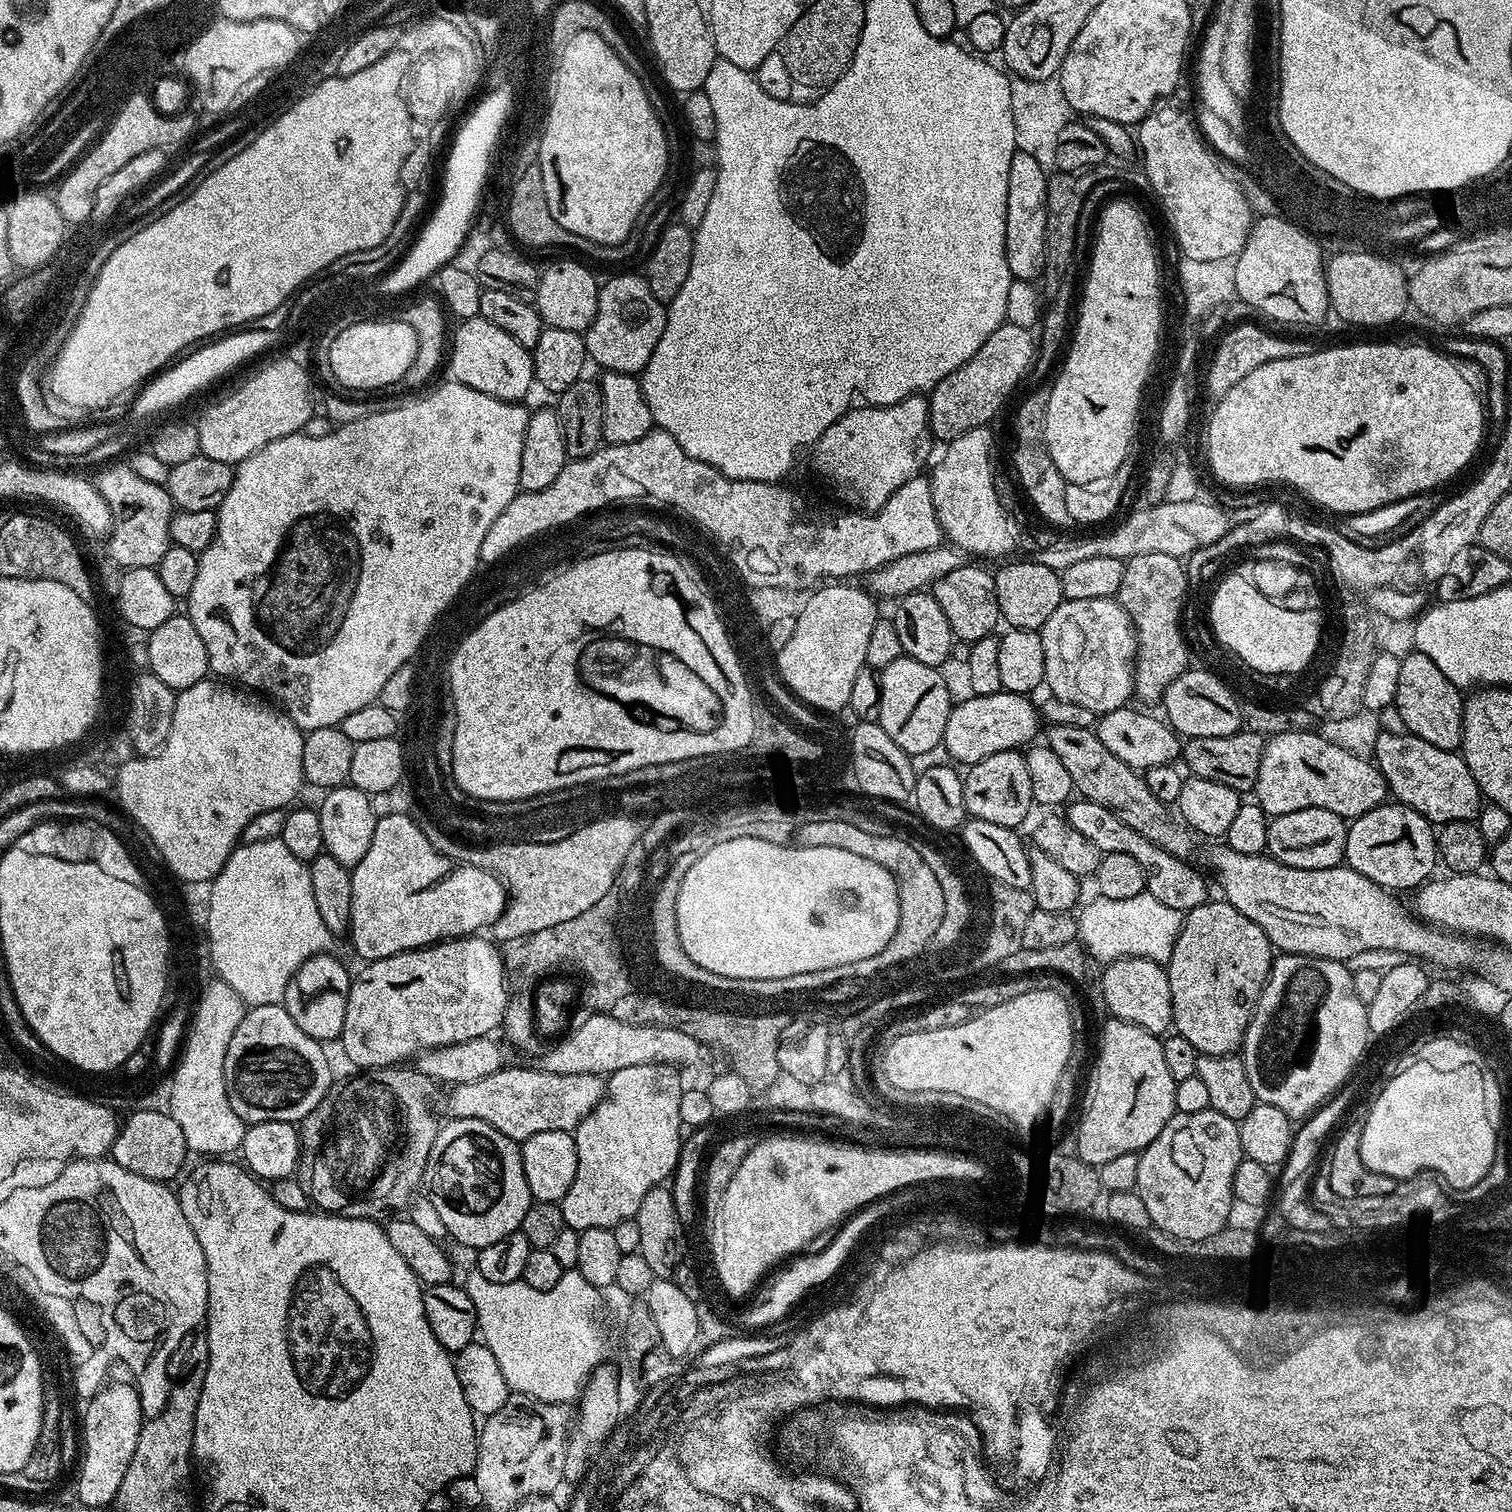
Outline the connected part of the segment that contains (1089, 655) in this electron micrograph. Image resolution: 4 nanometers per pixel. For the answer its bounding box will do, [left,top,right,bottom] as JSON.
[1038,599,1136,714]

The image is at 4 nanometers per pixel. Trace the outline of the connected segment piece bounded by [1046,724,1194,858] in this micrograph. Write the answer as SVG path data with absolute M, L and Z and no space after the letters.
M1047 725L1046 743L1058 759L1066 765L1066 771L1070 773L1072 787L1083 799L1094 802L1098 806L1106 806L1130 830L1138 830L1142 838L1154 842L1162 850L1166 850L1171 856L1188 858L1192 852L1193 833L1179 819L1168 813L1169 805L1150 792L1147 782L1137 769L1126 766L1119 758L1114 758L1102 742L1098 742L1095 731L1092 728L1082 726L1054 726Z

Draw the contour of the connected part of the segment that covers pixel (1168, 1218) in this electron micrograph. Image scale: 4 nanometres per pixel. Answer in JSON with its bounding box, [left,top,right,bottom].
[1135,1108,1245,1240]

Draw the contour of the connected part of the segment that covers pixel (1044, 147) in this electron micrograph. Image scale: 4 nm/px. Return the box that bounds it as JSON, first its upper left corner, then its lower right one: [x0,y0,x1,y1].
[1010,79,1073,174]

